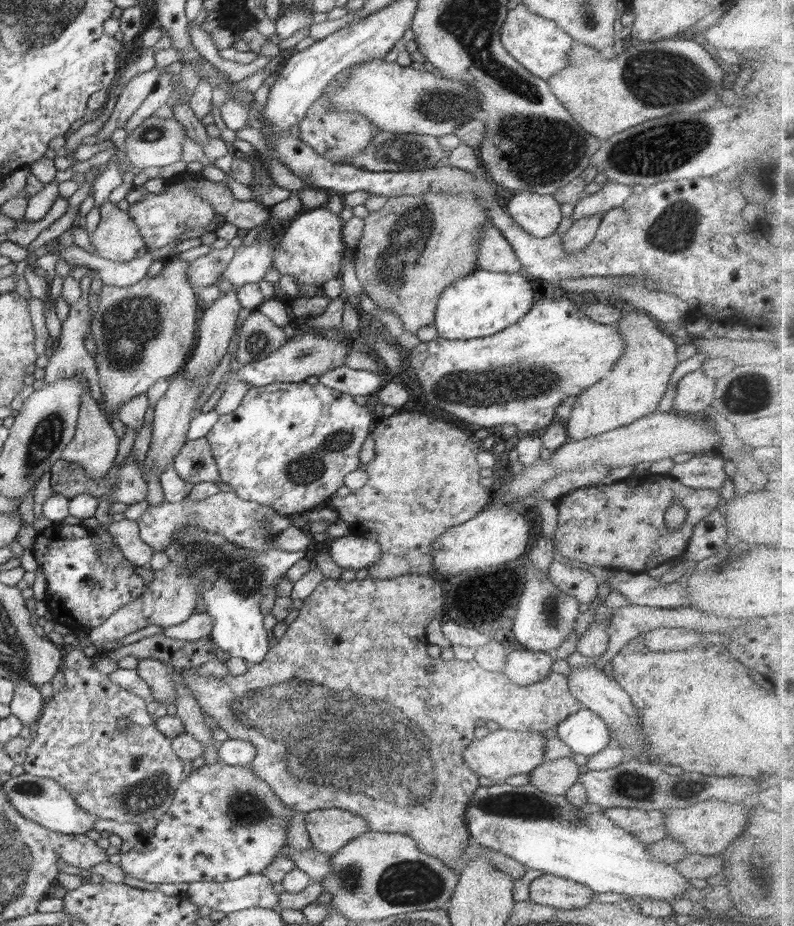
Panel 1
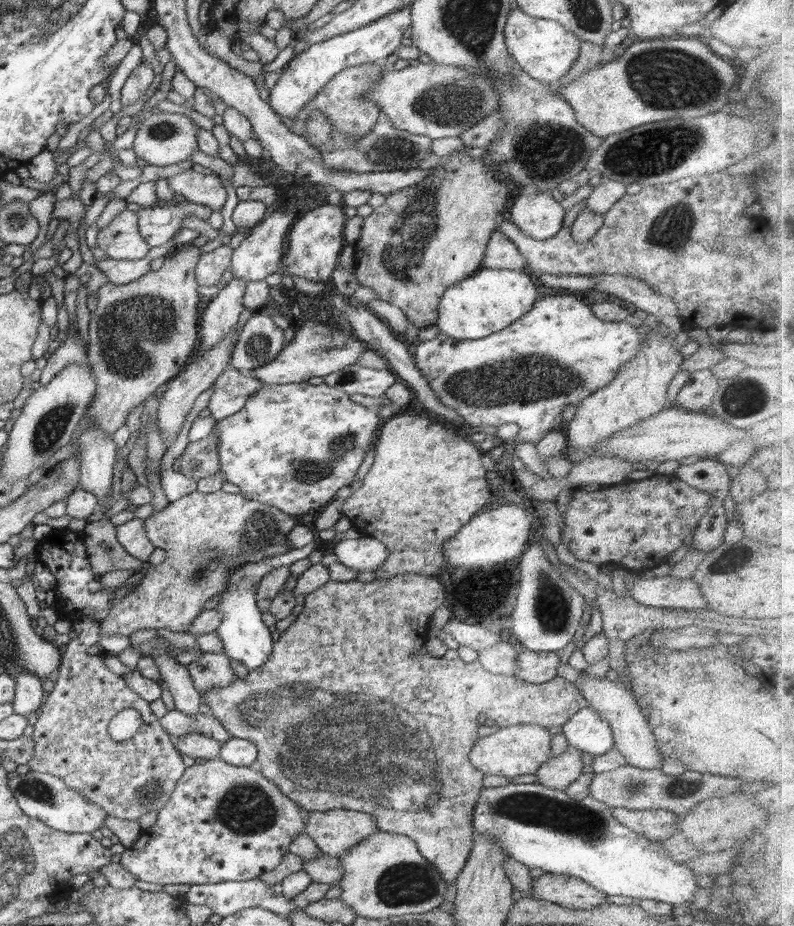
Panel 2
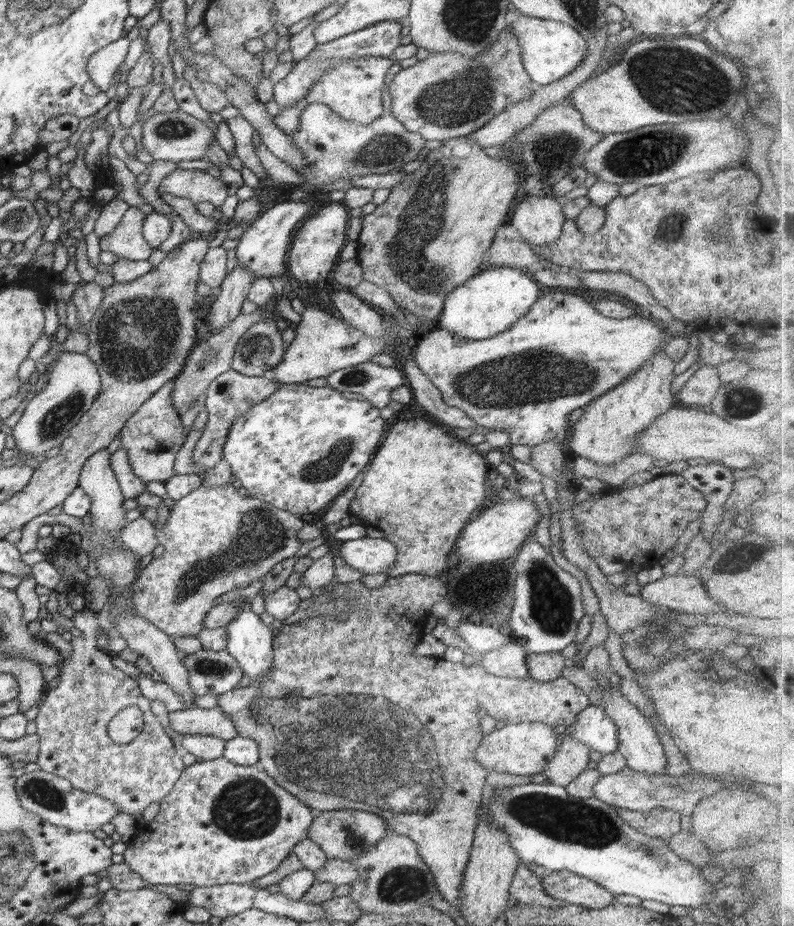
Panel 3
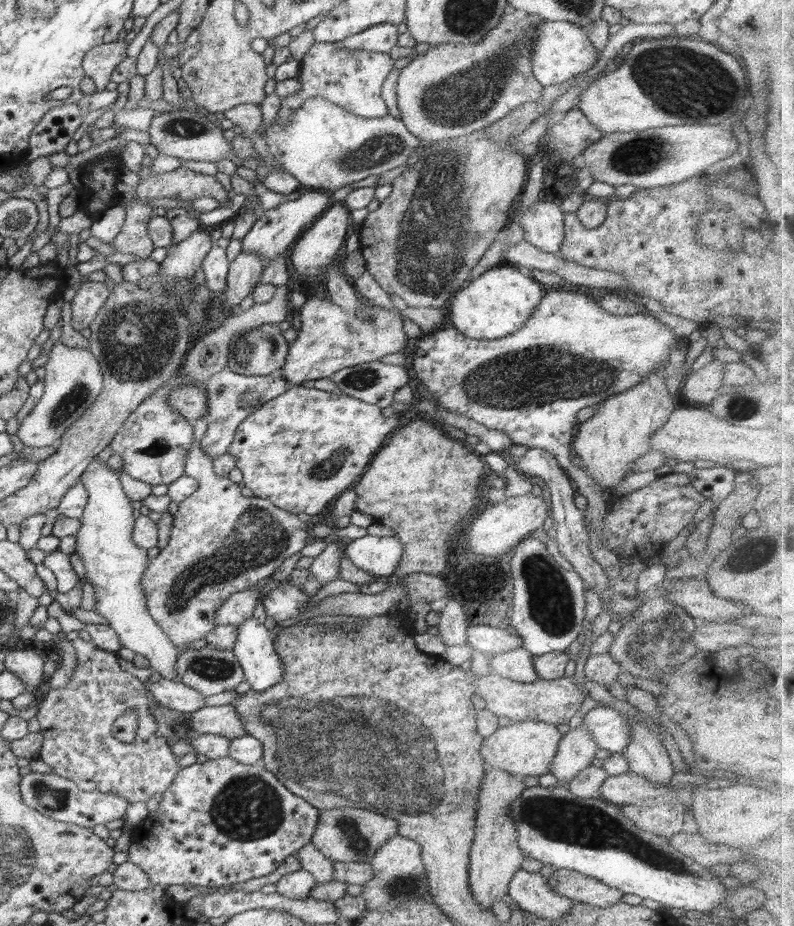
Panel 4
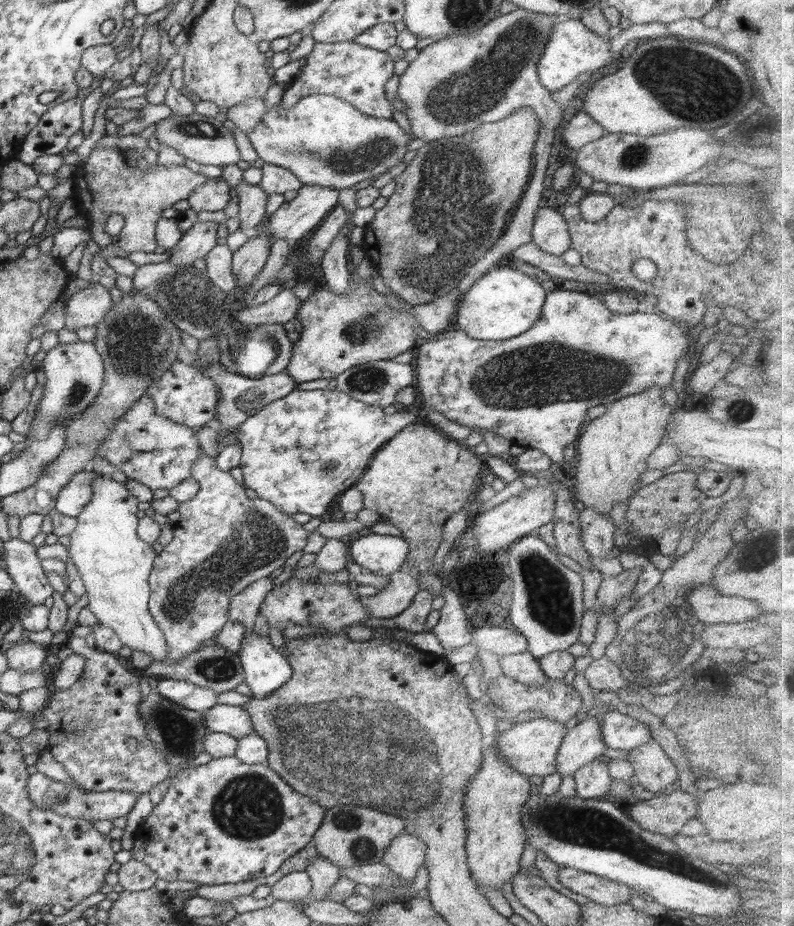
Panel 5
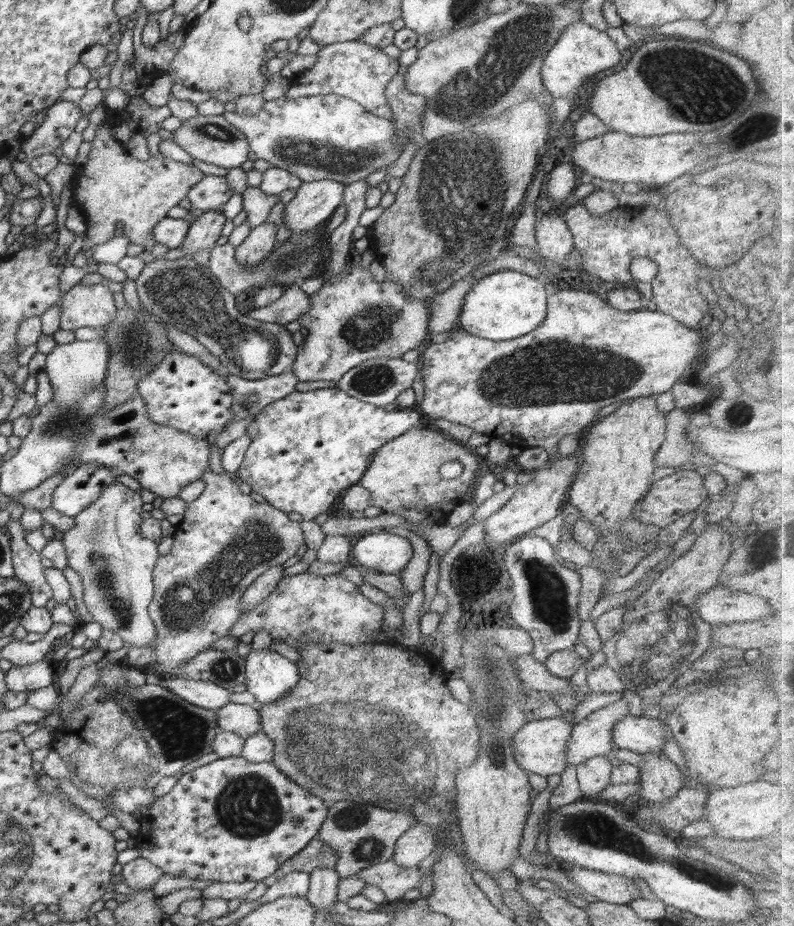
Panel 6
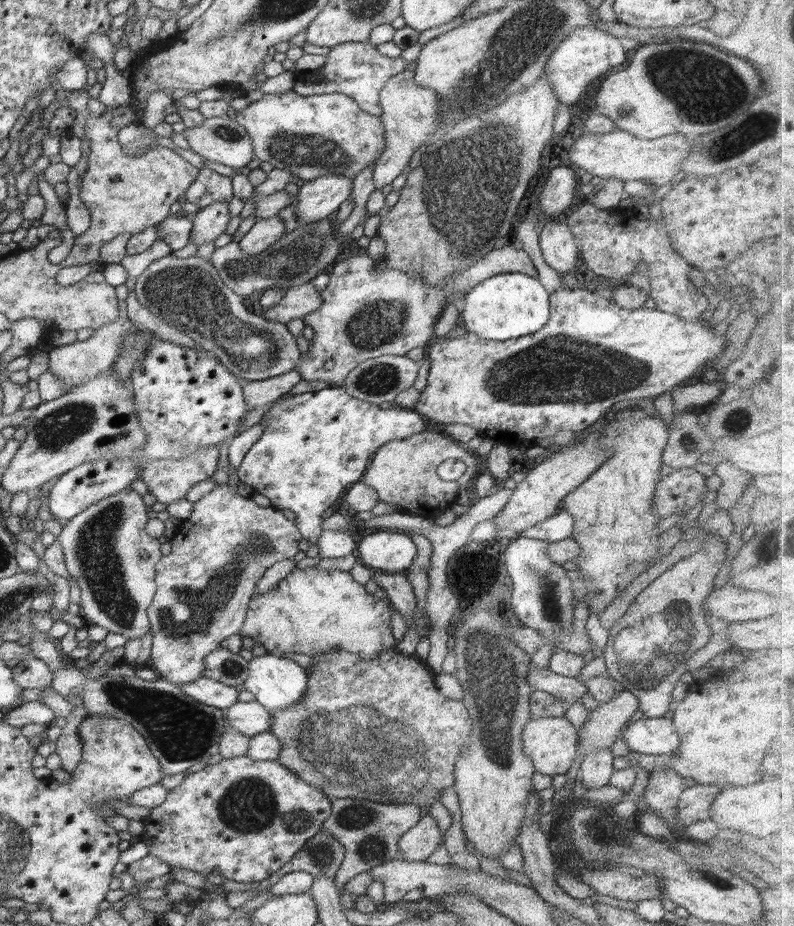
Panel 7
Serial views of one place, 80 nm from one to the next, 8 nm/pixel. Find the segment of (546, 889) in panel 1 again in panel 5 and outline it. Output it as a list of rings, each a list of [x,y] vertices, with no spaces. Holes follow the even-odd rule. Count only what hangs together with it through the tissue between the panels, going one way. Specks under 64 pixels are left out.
[[[559,867],[558,882],[573,893],[582,894],[602,906],[628,903],[630,897],[636,894],[635,890],[625,884],[568,867]]]

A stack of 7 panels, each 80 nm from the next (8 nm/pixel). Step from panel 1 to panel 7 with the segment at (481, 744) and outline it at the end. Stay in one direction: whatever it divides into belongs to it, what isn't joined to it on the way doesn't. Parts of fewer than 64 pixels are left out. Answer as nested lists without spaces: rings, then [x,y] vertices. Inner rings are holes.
[[[566,717],[536,718],[528,721],[521,734],[522,747],[524,747],[524,753],[533,762],[535,772],[548,776],[566,774],[579,751],[577,734],[578,729],[574,728]]]

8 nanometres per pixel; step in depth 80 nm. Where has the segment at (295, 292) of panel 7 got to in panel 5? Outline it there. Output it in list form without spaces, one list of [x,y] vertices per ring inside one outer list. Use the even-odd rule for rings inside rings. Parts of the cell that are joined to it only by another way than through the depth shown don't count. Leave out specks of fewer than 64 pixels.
[[[291,284],[282,285],[280,292],[268,302],[251,304],[239,310],[235,320],[242,324],[281,324],[296,318],[300,299],[292,292]]]

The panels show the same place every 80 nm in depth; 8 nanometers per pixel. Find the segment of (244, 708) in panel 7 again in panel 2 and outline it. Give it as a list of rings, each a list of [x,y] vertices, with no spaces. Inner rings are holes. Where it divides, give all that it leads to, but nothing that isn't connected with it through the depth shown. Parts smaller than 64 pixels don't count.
[[[173,709],[159,718],[159,721],[168,734],[176,734],[180,737],[190,733],[200,733],[222,744],[231,737],[224,725],[214,715],[184,714]]]

